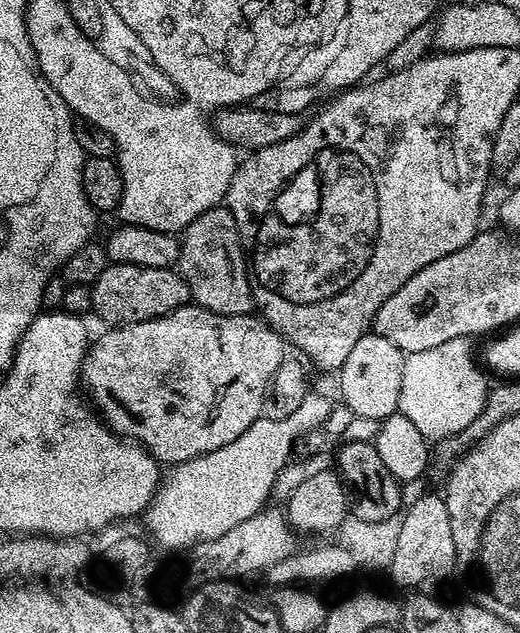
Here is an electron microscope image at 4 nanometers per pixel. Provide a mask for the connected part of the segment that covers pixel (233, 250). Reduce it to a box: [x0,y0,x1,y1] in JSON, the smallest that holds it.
[177,204,255,316]

